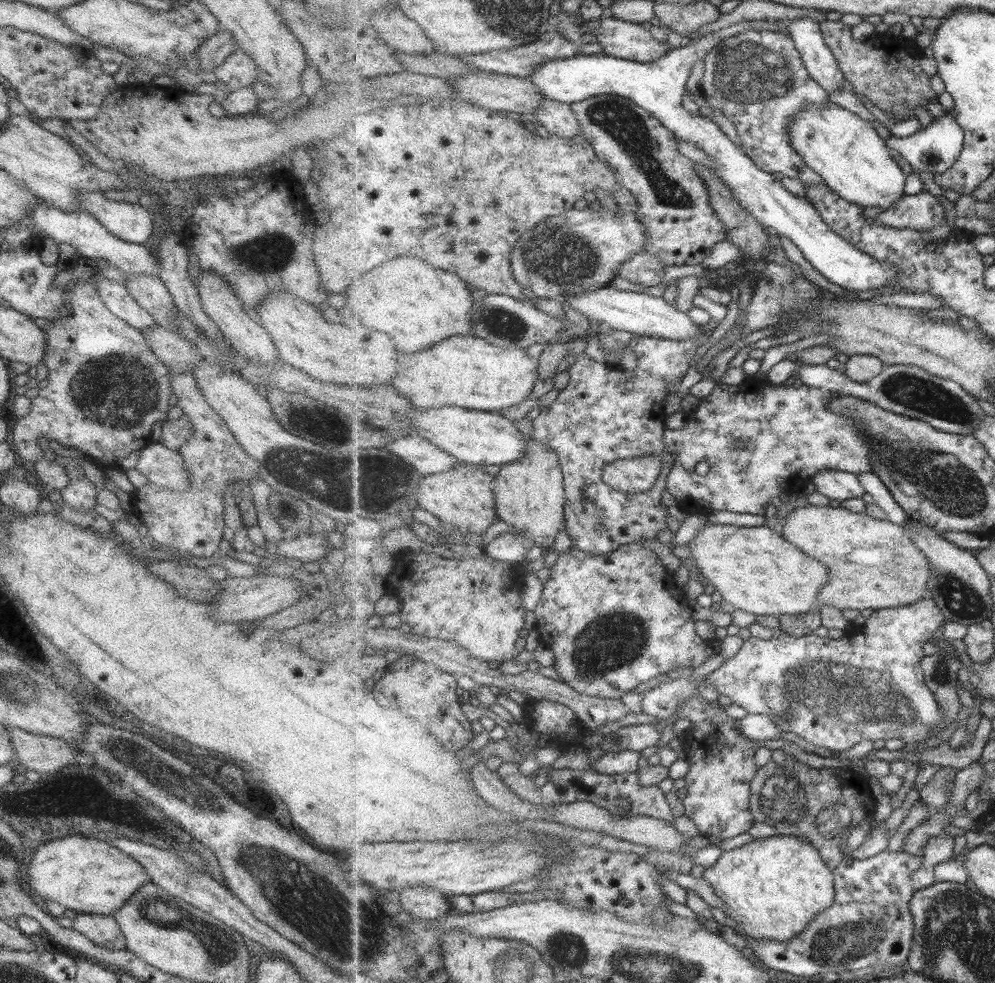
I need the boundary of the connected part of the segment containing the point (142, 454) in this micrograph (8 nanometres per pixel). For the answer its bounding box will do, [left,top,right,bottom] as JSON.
[135,440,190,492]

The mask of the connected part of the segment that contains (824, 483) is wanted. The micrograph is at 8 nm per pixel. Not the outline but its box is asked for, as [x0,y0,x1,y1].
[812,470,866,502]

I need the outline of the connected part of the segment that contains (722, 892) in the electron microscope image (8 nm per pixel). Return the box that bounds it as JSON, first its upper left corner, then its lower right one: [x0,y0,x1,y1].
[703,835,836,942]

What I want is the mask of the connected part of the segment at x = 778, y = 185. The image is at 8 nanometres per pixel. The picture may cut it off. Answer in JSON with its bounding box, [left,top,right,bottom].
[528,22,898,290]

